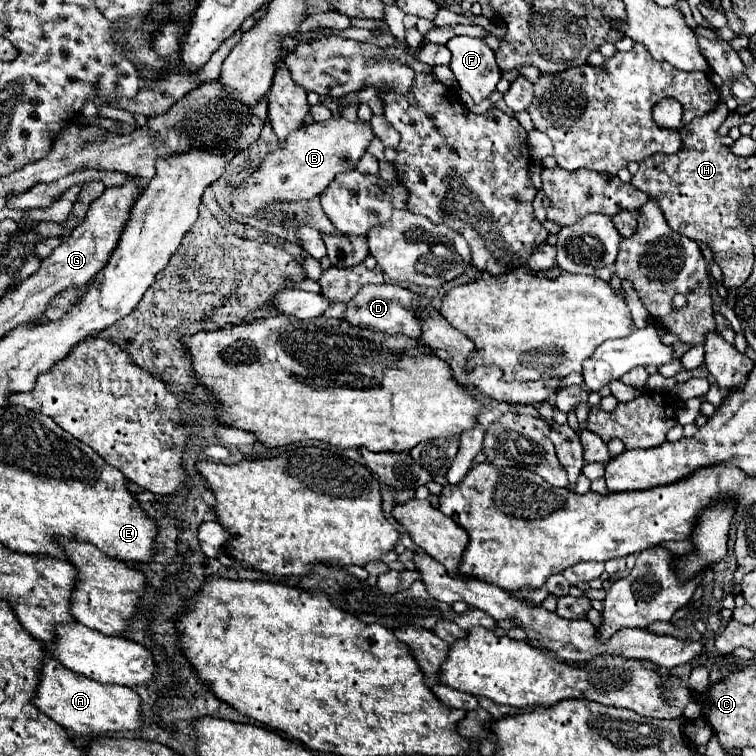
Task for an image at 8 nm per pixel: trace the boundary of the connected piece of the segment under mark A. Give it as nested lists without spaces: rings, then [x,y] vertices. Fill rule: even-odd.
[[[49,654],[43,658],[41,664],[43,666],[39,670],[39,684],[33,696],[33,704],[65,730],[85,736],[105,736],[119,730],[137,730],[141,726],[141,702],[137,692],[133,692],[131,688],[117,684],[99,684],[95,680],[79,676],[69,668],[61,666]]]

